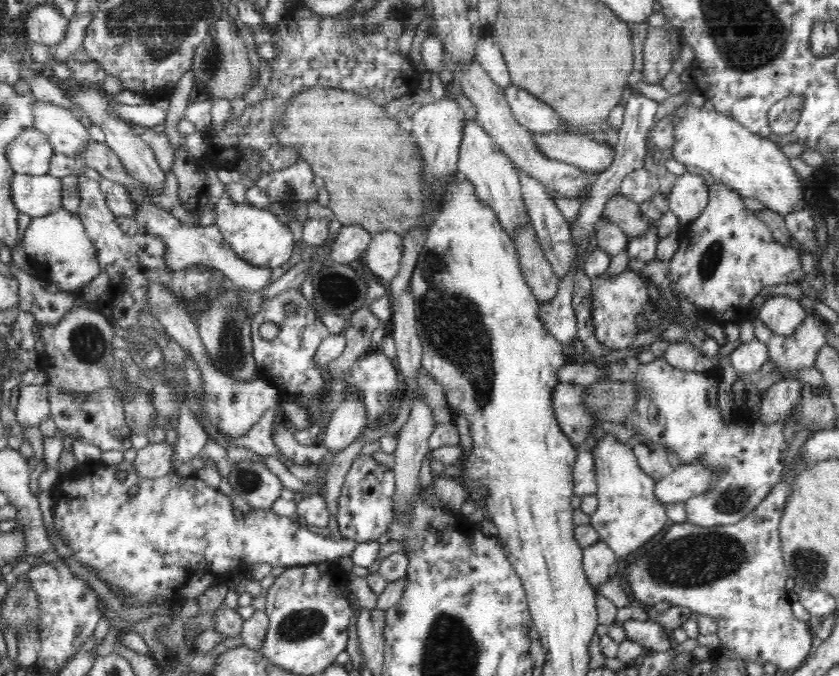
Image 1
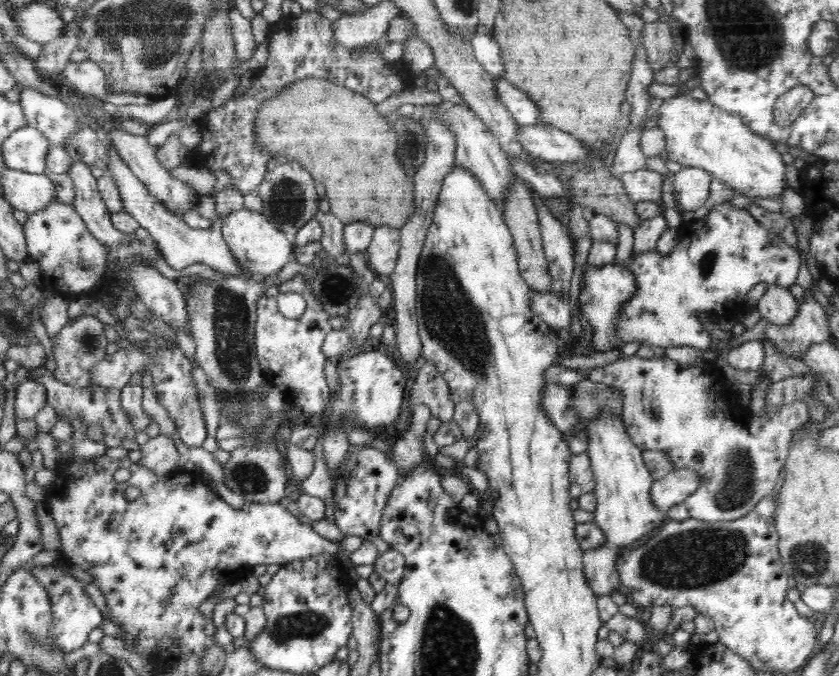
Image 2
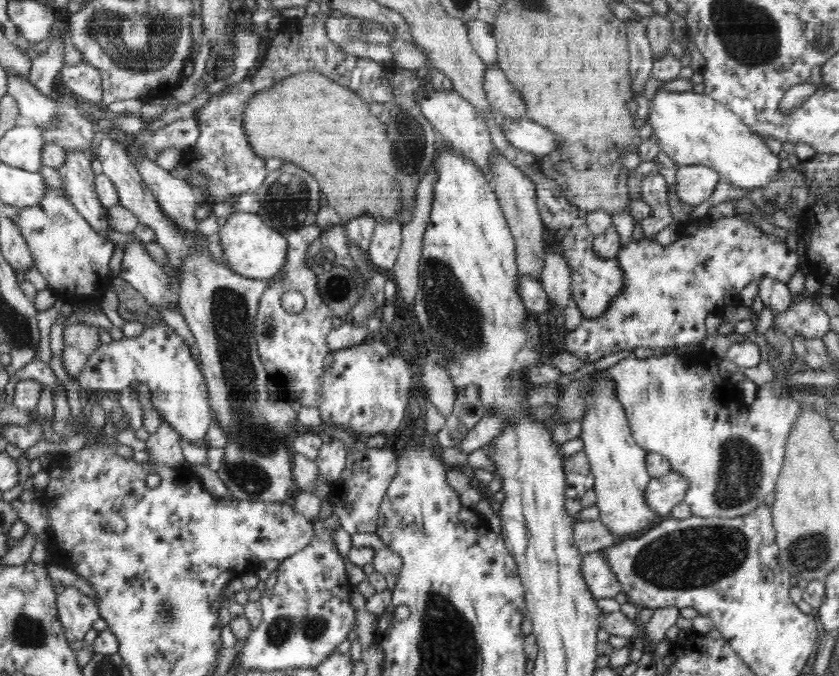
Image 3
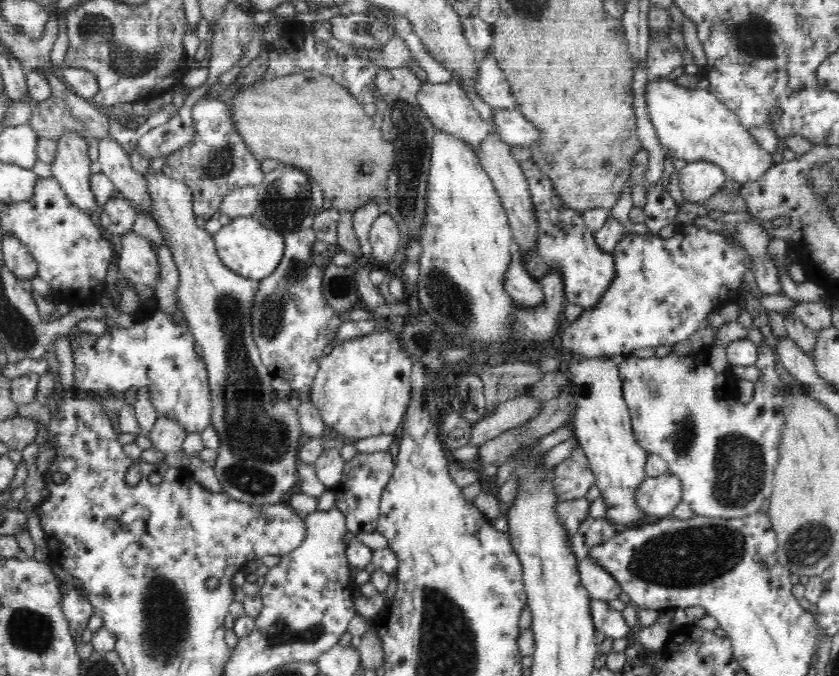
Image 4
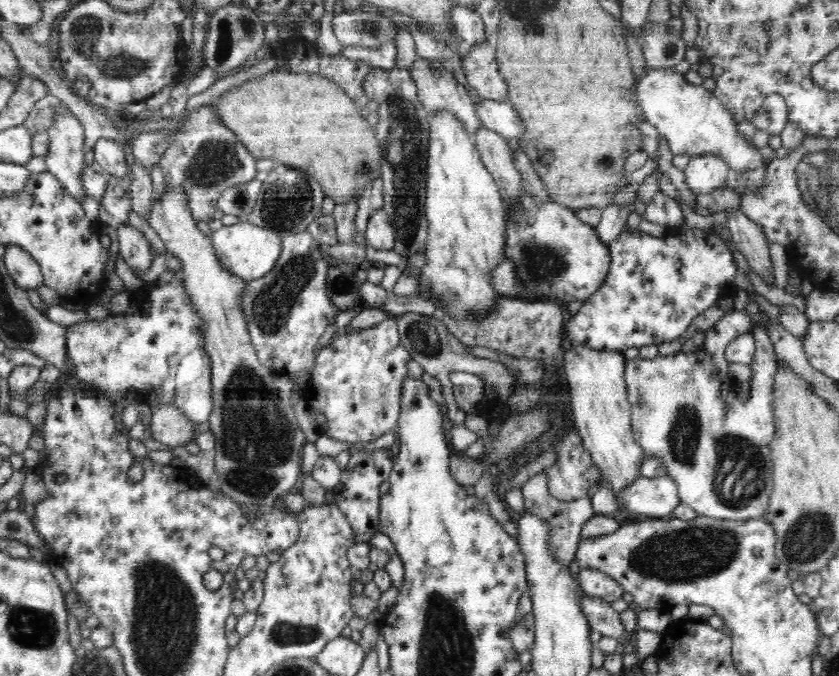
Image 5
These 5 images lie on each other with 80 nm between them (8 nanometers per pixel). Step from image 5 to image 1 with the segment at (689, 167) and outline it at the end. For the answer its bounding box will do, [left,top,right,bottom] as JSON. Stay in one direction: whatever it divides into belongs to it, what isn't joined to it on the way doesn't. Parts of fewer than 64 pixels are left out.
[669,172,709,227]

